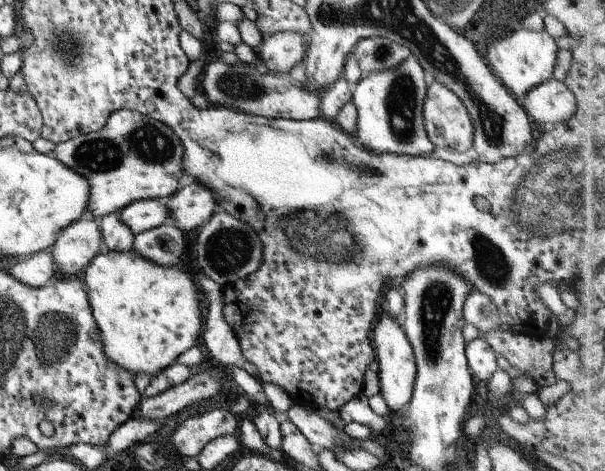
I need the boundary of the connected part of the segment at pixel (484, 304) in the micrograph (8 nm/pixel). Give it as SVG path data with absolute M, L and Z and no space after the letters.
M470 291L463 303L463 317L480 334L499 329L497 305L485 293Z

